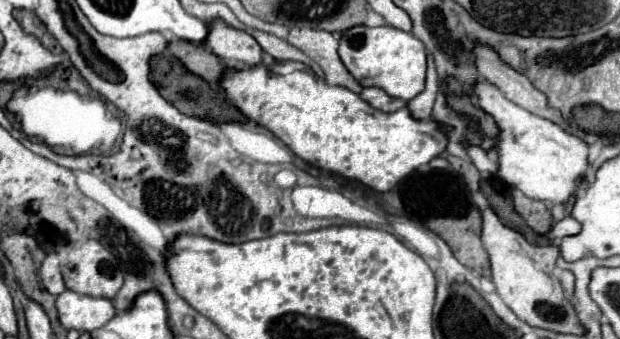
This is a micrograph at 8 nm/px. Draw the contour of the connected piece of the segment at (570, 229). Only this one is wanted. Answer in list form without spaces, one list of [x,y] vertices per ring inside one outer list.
[[[572,218],[572,220],[560,220],[556,224],[552,224],[552,228],[548,230],[548,238],[550,240],[558,240],[562,236],[568,236],[568,234],[578,234],[580,232],[580,224]]]

